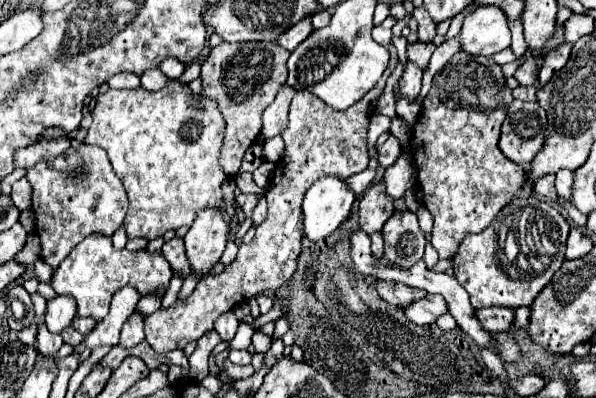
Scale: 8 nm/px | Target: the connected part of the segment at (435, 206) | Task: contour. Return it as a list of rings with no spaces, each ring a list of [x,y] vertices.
[[[464,51],[456,53],[454,59],[436,75],[436,85],[432,85],[422,101],[422,111],[412,129],[410,149],[418,175],[418,187],[422,191],[422,203],[434,215],[432,245],[440,259],[454,257],[464,235],[484,231],[496,213],[522,191],[526,177],[524,169],[504,157],[498,149],[500,127],[512,101],[512,89],[508,89],[500,65],[490,57],[472,57]]]

